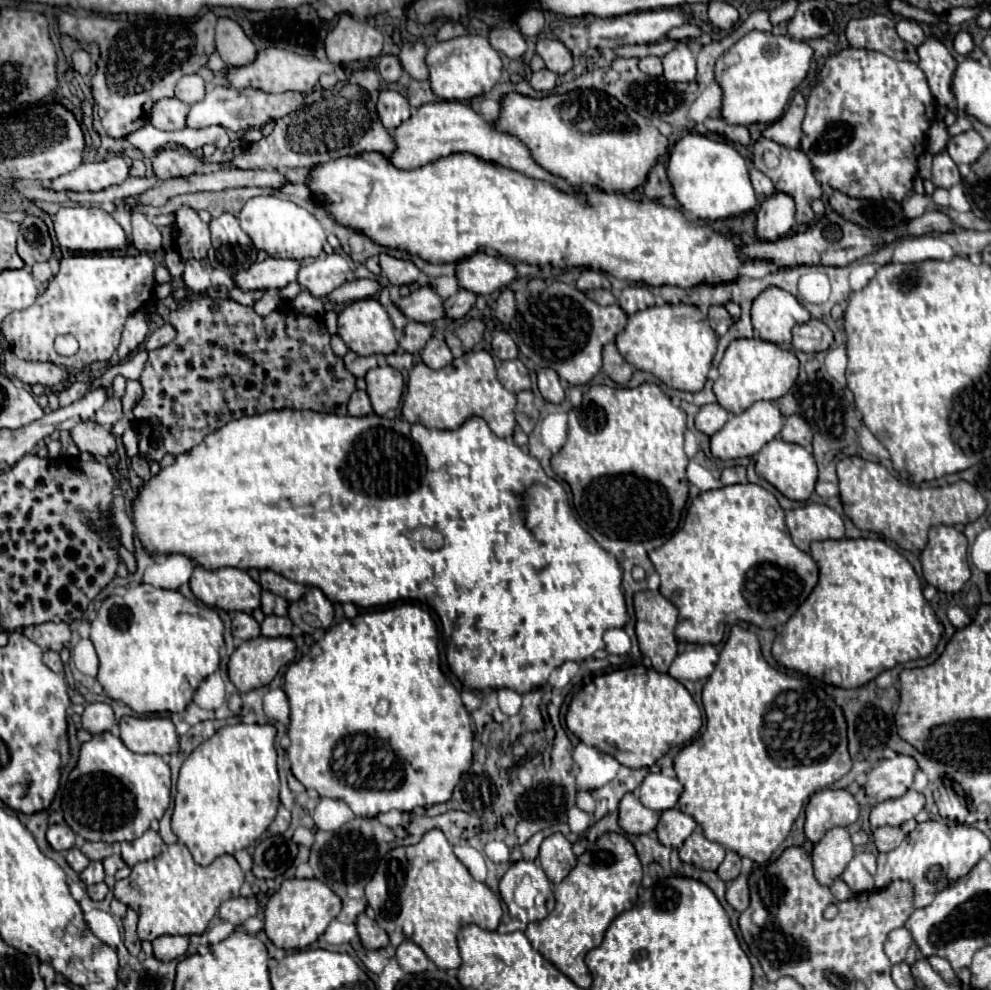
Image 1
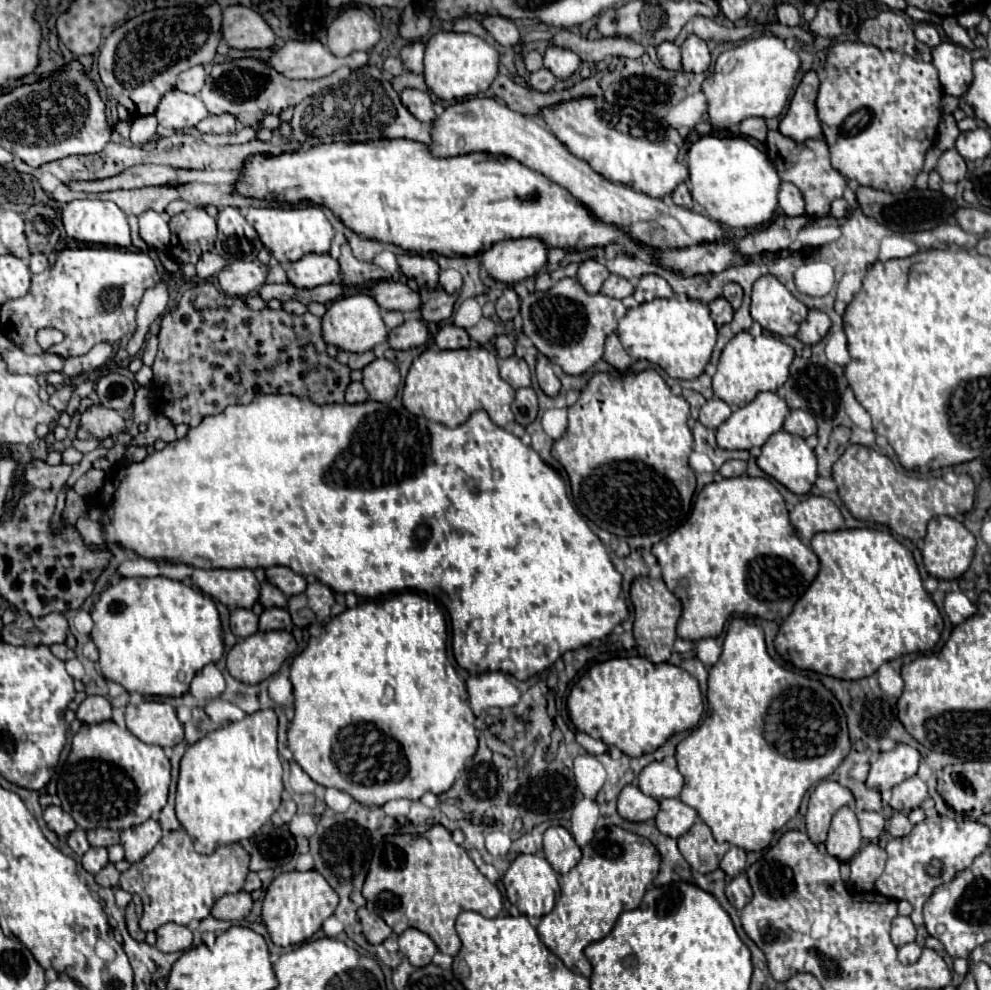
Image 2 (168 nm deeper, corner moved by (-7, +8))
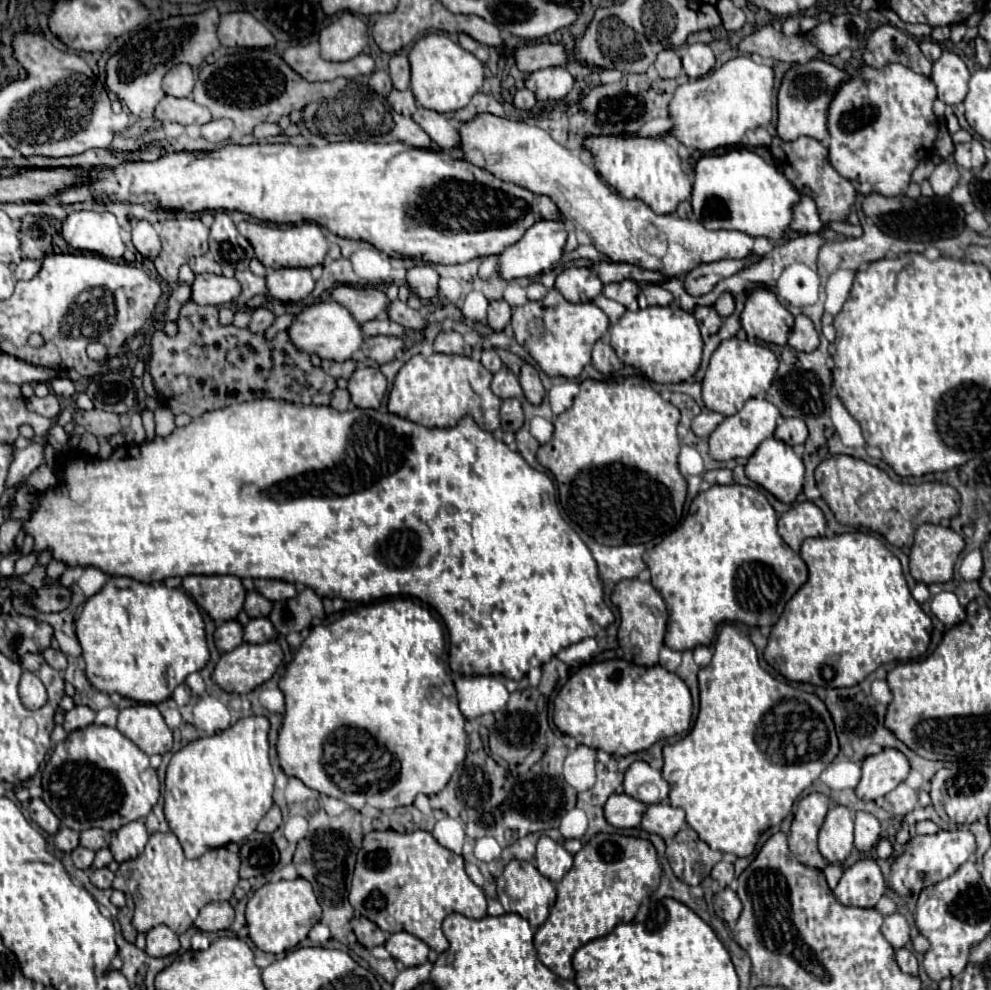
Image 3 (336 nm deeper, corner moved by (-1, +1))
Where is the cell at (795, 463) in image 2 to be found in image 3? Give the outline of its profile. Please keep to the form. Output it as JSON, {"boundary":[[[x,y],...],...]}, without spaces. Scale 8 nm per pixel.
{"boundary":[[[769,437],[749,457],[745,475],[781,503],[793,503],[803,489],[805,467],[787,443]]]}

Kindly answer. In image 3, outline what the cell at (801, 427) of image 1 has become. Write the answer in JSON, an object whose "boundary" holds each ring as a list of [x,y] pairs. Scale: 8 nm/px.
{"boundary":[[[781,419],[777,429],[775,429],[775,437],[785,441],[787,445],[799,445],[799,443],[805,443],[807,439],[807,427],[805,427],[805,421],[803,419]]]}

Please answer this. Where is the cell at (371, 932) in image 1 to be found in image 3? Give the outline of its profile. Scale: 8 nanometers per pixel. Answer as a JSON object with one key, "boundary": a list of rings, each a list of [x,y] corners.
{"boundary":[[[355,915],[351,919],[351,927],[353,927],[355,935],[357,935],[357,941],[361,945],[365,945],[367,949],[371,949],[375,945],[383,945],[387,941],[387,933],[381,931],[373,921],[369,921],[369,919],[361,917],[361,915]]]}

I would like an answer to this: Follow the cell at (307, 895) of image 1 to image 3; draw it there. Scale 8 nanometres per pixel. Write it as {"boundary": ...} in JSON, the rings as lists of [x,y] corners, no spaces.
{"boundary":[[[299,877],[295,881],[265,883],[263,887],[259,887],[247,901],[245,919],[249,937],[257,949],[265,953],[283,953],[303,941],[309,929],[319,923],[321,907],[313,895],[313,889],[309,887],[309,881]]]}

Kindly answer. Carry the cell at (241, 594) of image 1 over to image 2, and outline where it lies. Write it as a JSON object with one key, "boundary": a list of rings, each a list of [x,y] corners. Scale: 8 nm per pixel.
{"boundary":[[[195,568],[193,584],[229,608],[251,608],[259,600],[259,580],[249,568],[201,570]]]}

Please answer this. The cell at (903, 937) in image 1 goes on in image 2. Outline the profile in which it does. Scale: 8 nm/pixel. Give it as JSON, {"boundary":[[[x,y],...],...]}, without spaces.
{"boundary":[[[897,916],[893,920],[893,928],[891,928],[891,940],[893,944],[899,948],[899,946],[905,946],[909,942],[915,942],[915,926],[911,922],[909,916]]]}

